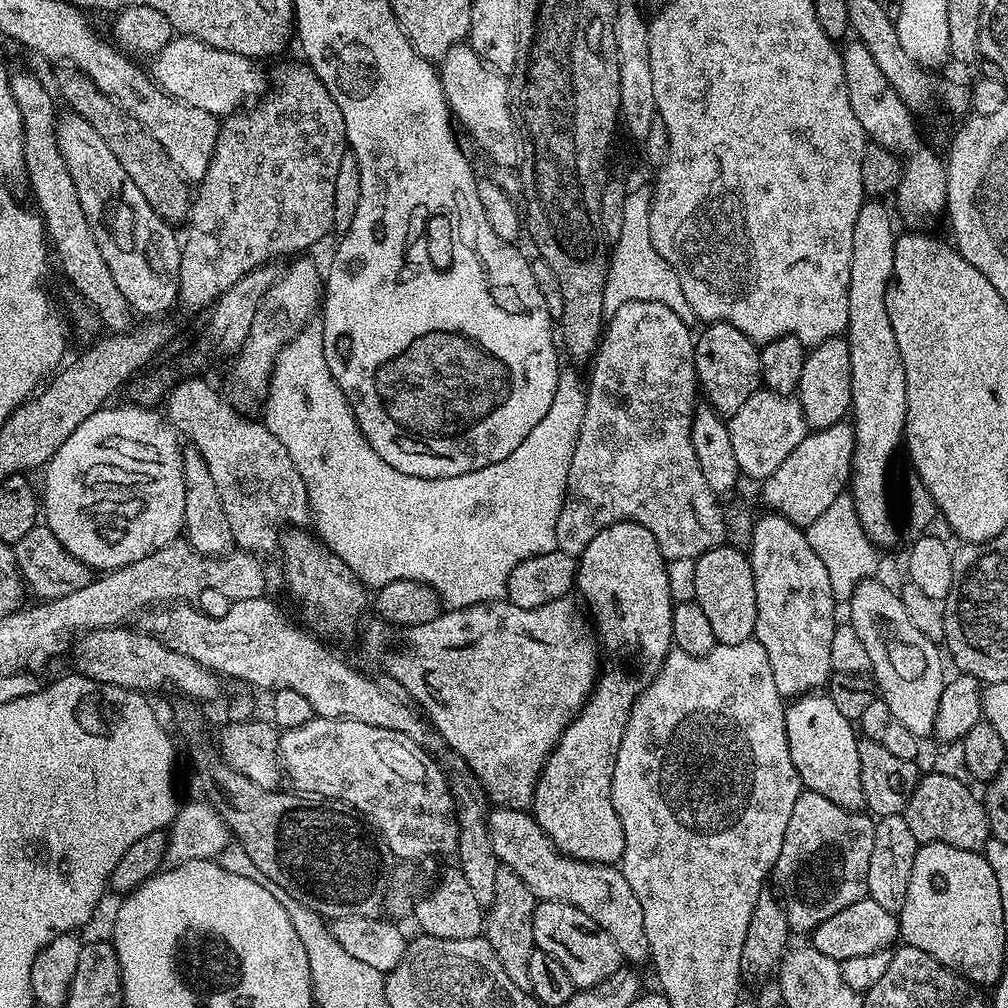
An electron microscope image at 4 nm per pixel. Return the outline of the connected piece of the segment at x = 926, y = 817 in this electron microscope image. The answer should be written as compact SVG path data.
M948 772L921 775L902 815L906 826L910 826L910 834L914 834L917 845L945 844L954 846L960 854L980 854L990 837L983 799L977 793L975 796L958 777L951 776Z

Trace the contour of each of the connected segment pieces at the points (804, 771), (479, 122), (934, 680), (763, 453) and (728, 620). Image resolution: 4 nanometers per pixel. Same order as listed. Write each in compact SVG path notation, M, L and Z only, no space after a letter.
M809 694L793 699L784 709L790 762L798 770L801 785L809 792L830 798L834 806L847 812L864 808L862 766L858 766L858 732L853 721L842 718L838 706L827 694Z
M467 42L454 45L439 61L438 71L444 97L448 99L448 110L459 125L461 122L494 163L515 169L525 159L526 144L512 111L509 81L494 71Z
M869 578L862 581L861 584L856 587L852 597L846 601L846 608L848 608L847 619L850 621L854 634L858 634L858 638L862 642L862 646L866 646L866 654L870 658L870 672L871 675L876 675L876 684L880 687L879 695L883 700L890 706L890 714L893 720L902 722L902 726L906 726L906 730L910 730L916 736L921 738L931 737L933 735L934 729L936 727L936 715L938 714L938 698L942 698L942 690L946 683L946 675L944 676L944 660L945 657L942 655L940 657L940 652L938 649L937 641L926 638L926 634L922 634L918 629L915 628L914 622L910 622L910 617L906 615L906 606L902 606L899 595L895 591L891 592L884 584L879 584L879 579Z
M757 390L754 394L750 394L750 398L746 398L746 402L742 402L742 406L738 406L738 410L727 421L727 425L730 430L730 442L734 445L734 458L738 458L741 473L747 479L749 476L756 482L762 482L770 474L774 474L774 470L778 466L782 466L782 462L786 462L786 458L790 458L794 446L798 446L798 442L802 442L810 432L809 426L804 420L804 407L801 406L795 395L771 390Z
M721 546L711 548L694 561L694 594L698 606L714 630L717 645L737 644L753 639L756 630L756 595L752 561L747 551Z

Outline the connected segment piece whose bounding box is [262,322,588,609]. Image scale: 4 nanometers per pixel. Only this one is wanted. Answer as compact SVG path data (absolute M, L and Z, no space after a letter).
M313 322L305 326L278 354L276 365L272 371L272 381L268 384L266 393L268 405L264 408L262 420L268 425L270 434L274 434L274 438L278 438L282 442L282 446L286 446L294 466L298 466L298 474L302 474L308 495L310 516L314 524L316 520L315 533L334 555L342 558L342 562L346 562L346 566L350 566L350 570L354 570L354 574L360 581L372 590L378 590L395 580L422 582L427 588L432 589L449 609L469 608L475 604L492 604L496 600L505 599L508 594L508 579L514 566L518 566L523 560L534 558L538 554L557 551L556 523L558 522L558 514L566 503L570 462L574 458L574 446L580 437L580 427L586 410L587 397L585 377L580 377L576 372L561 371L558 386L554 390L554 402L550 402L550 410L546 410L546 418L542 418L542 422L538 422L538 426L534 426L534 430L530 430L530 434L526 434L522 446L518 446L518 450L514 450L502 462L494 462L482 470L474 470L470 474L458 474L454 478L427 480L410 474L402 474L398 470L394 470L394 466L390 466L382 458L378 458L378 454L362 434L356 416L352 412L352 407L348 404L346 394L342 394L334 374L330 374L330 366L326 366L324 334L321 325Z

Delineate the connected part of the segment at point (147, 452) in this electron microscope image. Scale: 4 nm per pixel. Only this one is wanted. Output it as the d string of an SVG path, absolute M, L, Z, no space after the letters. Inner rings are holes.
M105 406L99 408L94 414L90 414L90 418L86 418L86 422L82 422L82 426L78 426L78 430L74 430L74 434L70 434L70 438L66 438L66 442L62 442L62 446L58 446L58 450L49 458L42 472L44 475L44 488L42 484L43 523L48 525L49 530L58 538L58 542L62 542L62 546L66 546L66 550L70 554L74 554L74 558L78 558L93 570L111 570L138 562L138 558L146 558L150 554L154 554L154 550L172 543L184 532L186 478L182 472L182 458L184 457L182 444L179 444L181 441L178 439L177 433L161 413L161 417L159 416L159 411L139 406L112 407Z

